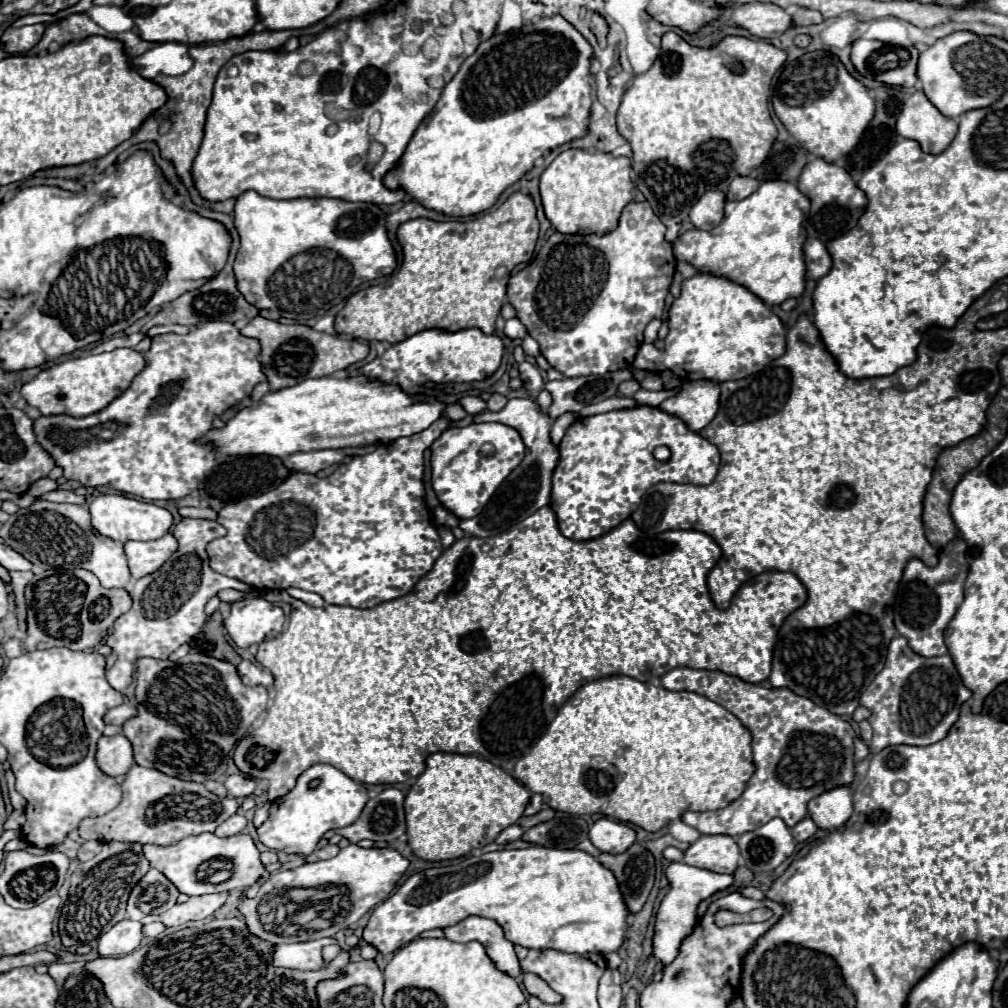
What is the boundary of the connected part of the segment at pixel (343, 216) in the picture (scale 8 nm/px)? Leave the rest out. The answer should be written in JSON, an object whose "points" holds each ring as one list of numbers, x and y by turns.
{"points":[[246,191,236,199,236,207,234,207,234,225,236,231,240,233,240,249,234,261,234,273,238,277,238,291,246,297,246,301,250,301,252,305,258,305,258,309,268,309,268,311,276,311,280,317,304,323,308,319,326,315,330,309,340,307,346,303,346,299,358,291,364,283,370,283,382,275,390,275,396,269,396,251,388,239,388,231,386,231,386,213,374,205,374,203,350,203,344,199,326,199,326,197,308,197,308,199,288,199,288,201,276,201,270,197,262,197,256,191]]}

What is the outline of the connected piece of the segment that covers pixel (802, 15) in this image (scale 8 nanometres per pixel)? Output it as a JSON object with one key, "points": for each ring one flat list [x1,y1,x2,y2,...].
{"points":[[798,9,796,13,792,13,794,25,812,25,812,23,822,23,822,21,824,21,824,17,812,9]]}

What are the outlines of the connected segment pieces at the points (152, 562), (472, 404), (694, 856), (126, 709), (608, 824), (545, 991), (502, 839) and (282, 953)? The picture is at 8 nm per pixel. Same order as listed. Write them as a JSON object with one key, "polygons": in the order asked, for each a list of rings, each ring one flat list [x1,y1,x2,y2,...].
{"polygons":[[[166,533,162,539,154,541,126,541,124,551,128,557,130,575,140,579,154,573,174,553,174,549,178,549,178,543,172,533]],[[464,397,460,403,464,405,466,413,470,413,470,415,476,415,476,413,486,409,486,403,480,397]],[[700,835,698,841,694,841,686,851,684,851,684,863,708,869,714,873,734,873,740,861,740,849,734,837,730,835]],[[122,703,110,711,106,711,104,715,104,723,112,723,112,725,124,725,124,721,128,721,130,717,136,715,136,707,132,703]],[[602,817,590,827,590,841,600,851,616,855,624,853,636,841,636,831,622,821]],[[524,973,524,987,526,987,526,991,530,995,536,995,538,999,542,999,546,1003,558,1003,558,1001,562,1001,562,997,558,997,558,993,552,991,548,987,548,983,544,979,536,977,534,973]],[[514,823,514,825,510,825,510,827,506,827,498,837,496,837,496,843,498,845,504,845,504,843,508,843,508,841,516,841,516,839,520,839,522,837,522,827,518,825,518,823]],[[316,939,306,943,290,943,290,945,274,945,272,965,286,969,302,969,316,971,324,967,322,947,336,943,334,939]]]}

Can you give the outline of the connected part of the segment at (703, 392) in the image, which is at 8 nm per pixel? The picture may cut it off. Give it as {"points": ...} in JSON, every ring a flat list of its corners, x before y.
{"points":[[686,381,682,389,660,403,660,409,682,419,692,431,706,427,718,411,720,387,714,381]]}

